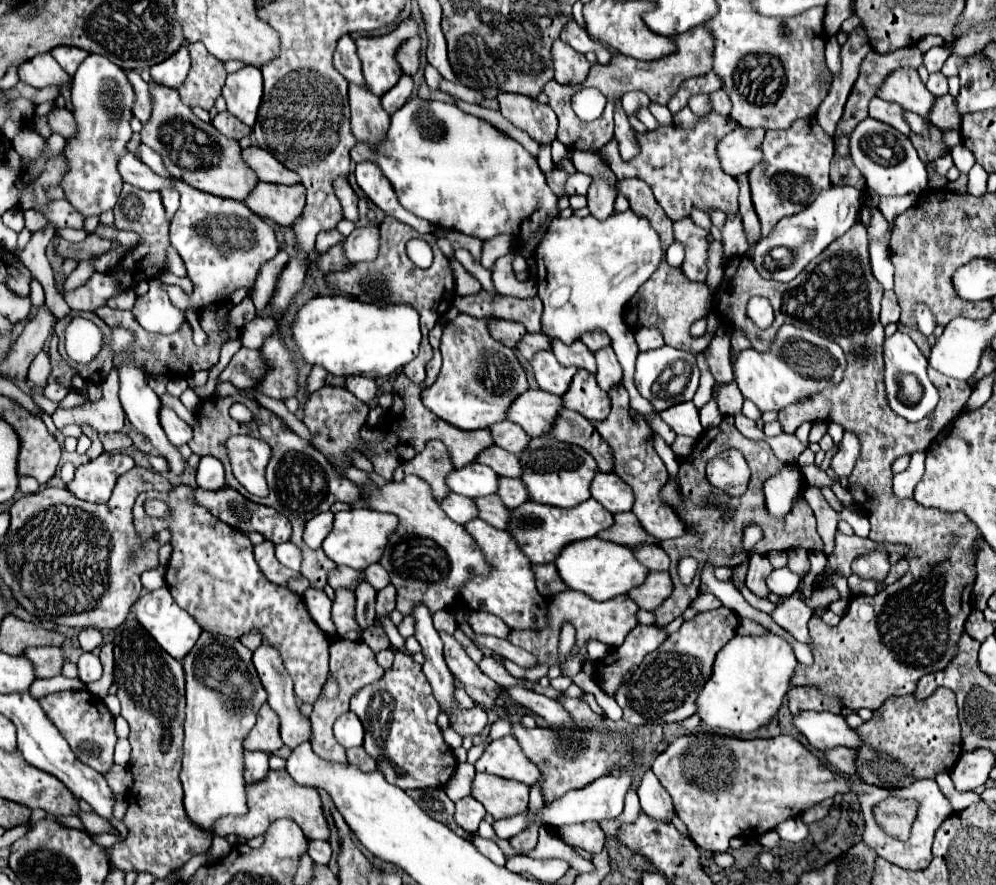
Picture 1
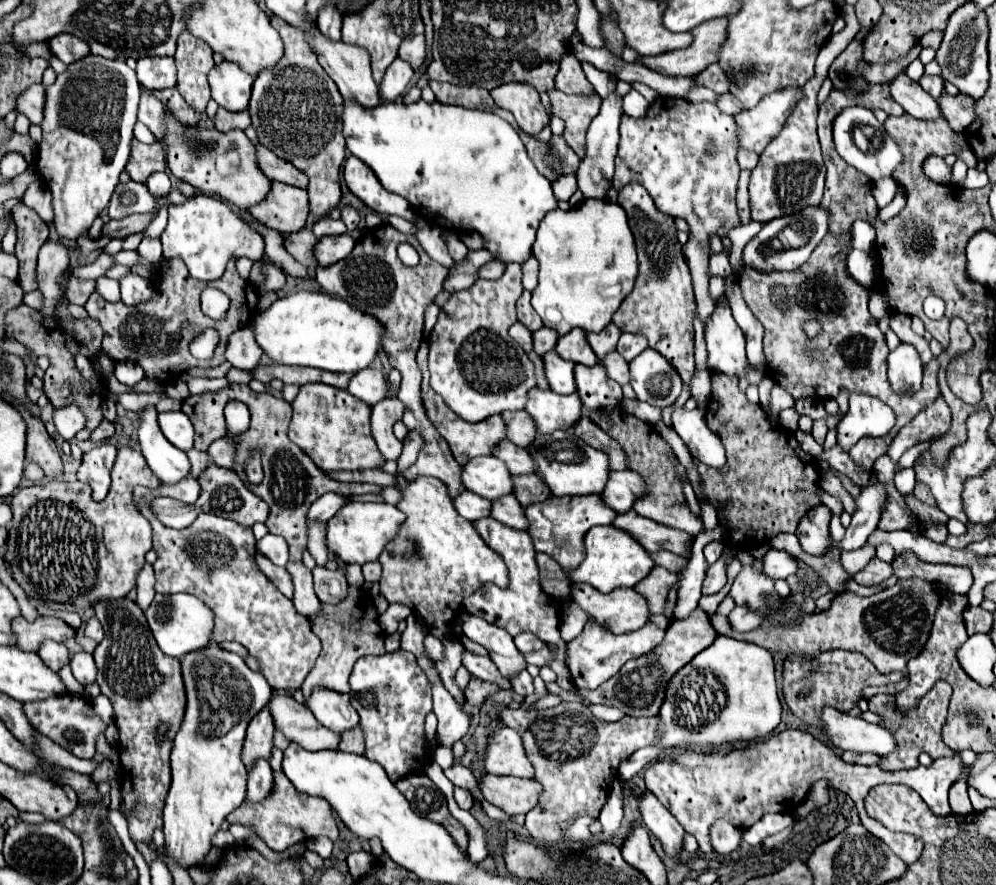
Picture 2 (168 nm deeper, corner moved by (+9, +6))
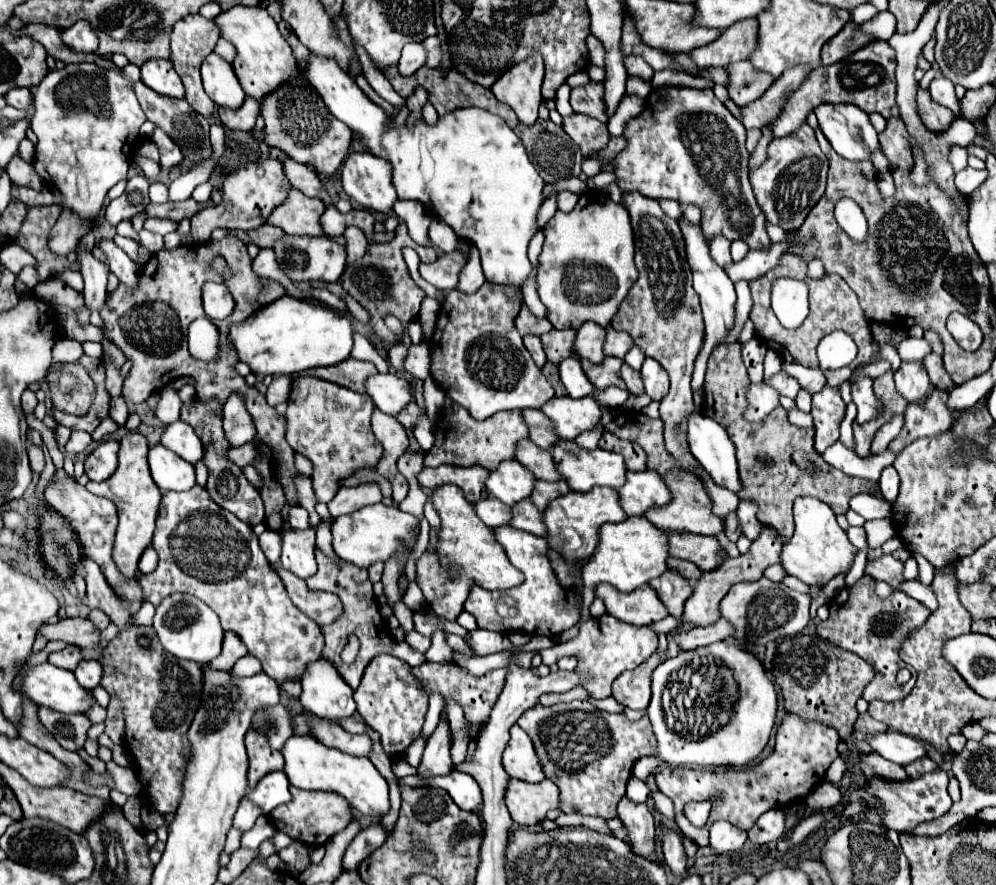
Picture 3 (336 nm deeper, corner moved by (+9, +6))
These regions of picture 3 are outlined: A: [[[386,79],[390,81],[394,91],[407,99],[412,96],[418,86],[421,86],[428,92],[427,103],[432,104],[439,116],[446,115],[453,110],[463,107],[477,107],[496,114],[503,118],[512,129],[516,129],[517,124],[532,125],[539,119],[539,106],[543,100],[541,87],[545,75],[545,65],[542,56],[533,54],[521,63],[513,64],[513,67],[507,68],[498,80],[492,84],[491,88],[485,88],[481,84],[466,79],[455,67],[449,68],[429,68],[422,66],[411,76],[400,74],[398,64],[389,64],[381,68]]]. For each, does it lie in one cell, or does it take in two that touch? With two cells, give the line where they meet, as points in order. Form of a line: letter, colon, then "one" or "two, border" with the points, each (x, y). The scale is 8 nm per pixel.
A: two, border (490, 88), (515, 113), (519, 122)

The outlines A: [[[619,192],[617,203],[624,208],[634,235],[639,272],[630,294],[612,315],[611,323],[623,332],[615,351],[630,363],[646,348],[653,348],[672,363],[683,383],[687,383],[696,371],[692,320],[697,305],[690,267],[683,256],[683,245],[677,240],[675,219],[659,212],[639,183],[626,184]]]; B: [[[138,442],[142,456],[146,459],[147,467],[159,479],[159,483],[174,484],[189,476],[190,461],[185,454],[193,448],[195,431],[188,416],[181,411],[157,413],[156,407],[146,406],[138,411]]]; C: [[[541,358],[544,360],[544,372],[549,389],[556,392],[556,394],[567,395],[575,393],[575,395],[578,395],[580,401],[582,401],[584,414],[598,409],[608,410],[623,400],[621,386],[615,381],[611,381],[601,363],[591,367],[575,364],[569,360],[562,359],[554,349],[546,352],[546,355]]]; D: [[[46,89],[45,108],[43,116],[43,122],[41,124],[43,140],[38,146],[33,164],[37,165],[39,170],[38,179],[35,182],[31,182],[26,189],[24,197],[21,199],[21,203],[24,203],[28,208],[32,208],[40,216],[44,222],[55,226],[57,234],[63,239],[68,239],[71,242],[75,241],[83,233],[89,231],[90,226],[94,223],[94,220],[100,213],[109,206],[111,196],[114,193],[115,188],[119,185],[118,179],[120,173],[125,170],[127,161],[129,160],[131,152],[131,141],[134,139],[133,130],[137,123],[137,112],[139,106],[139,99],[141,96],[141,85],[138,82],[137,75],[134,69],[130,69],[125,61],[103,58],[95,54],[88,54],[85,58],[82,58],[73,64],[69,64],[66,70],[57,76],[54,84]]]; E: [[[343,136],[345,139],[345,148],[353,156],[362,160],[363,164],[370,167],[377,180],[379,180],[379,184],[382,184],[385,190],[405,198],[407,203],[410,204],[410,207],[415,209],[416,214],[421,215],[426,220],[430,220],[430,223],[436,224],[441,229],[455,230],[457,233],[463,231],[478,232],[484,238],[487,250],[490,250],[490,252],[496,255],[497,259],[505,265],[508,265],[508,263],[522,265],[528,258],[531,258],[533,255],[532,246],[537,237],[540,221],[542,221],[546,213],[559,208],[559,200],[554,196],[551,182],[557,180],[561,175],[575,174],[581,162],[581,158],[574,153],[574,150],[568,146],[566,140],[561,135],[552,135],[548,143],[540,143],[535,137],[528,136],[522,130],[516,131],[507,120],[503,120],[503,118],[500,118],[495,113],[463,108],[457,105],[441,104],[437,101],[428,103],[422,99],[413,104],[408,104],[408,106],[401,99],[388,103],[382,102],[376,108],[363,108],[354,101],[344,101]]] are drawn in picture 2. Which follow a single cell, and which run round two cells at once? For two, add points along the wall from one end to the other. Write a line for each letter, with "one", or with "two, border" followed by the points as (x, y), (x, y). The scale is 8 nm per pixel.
A: two, border (623, 333), (639, 332), (645, 337), (646, 343), (649, 346)
B: two, border (157, 413), (157, 423), (161, 432), (177, 448), (184, 451)
C: two, border (575, 364), (573, 367), (575, 392)
D: two, border (38, 178), (43, 181), (51, 195), (53, 221)
E: two, border (517, 131), (529, 159), (550, 183)

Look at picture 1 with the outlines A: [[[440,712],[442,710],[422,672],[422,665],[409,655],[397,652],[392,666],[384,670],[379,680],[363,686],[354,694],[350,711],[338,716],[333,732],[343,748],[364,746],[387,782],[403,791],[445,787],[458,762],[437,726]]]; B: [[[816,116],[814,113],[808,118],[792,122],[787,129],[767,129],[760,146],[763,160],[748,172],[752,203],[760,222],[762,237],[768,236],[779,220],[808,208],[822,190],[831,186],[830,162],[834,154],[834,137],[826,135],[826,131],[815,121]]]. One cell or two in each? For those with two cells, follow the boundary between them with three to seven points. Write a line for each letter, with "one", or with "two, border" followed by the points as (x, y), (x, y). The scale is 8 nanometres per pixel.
A: two, border (350, 711), (362, 723), (362, 744)
B: one

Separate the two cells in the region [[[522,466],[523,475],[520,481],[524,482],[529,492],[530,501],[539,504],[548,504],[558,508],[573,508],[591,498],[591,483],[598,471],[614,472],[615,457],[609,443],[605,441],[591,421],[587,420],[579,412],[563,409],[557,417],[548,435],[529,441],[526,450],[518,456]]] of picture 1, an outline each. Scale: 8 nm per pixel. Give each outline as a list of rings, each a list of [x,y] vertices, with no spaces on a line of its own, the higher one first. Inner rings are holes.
[[[563,409],[548,435],[560,442],[583,447],[598,462],[599,471],[614,472],[615,457],[613,457],[611,446],[601,437],[593,423],[579,412]]]
[[[545,435],[529,441],[526,450],[518,458],[523,470],[520,481],[524,482],[525,487],[527,487],[530,501],[558,508],[573,508],[573,506],[578,506],[591,498],[591,483],[594,476],[598,474],[599,467],[593,455],[584,450],[583,447],[577,446],[577,444],[560,442],[558,439]]]

